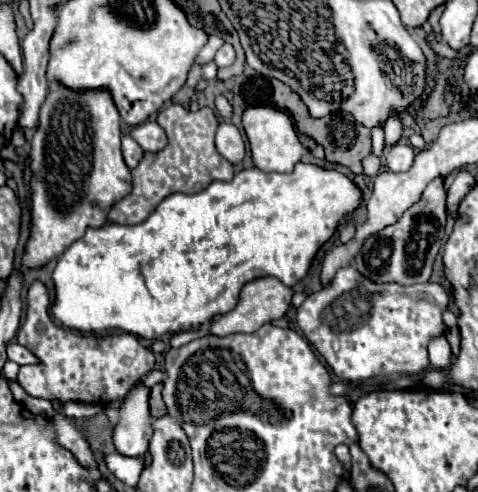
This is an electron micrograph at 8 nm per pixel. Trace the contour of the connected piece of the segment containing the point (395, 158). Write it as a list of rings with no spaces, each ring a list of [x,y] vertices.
[[[398,142],[386,150],[384,158],[386,158],[386,166],[392,168],[392,172],[404,172],[412,166],[414,148],[404,142]]]

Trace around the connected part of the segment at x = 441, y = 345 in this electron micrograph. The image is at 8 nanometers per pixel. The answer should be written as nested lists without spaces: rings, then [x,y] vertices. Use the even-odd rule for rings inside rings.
[[[434,336],[430,340],[428,354],[430,354],[430,364],[435,369],[446,368],[451,364],[451,347],[444,336]]]

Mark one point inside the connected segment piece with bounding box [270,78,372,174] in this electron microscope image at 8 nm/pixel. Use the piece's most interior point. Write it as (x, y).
(347, 142)

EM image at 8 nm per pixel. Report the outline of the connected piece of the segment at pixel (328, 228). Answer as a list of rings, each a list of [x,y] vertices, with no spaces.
[[[298,162],[294,166],[294,170],[288,172],[288,174],[278,174],[278,172],[268,174],[268,172],[252,166],[252,168],[240,170],[230,182],[212,182],[208,188],[204,188],[198,194],[172,194],[166,200],[162,200],[160,206],[156,208],[156,212],[150,214],[140,224],[120,226],[120,224],[108,222],[100,228],[88,228],[86,234],[80,240],[76,240],[60,256],[60,260],[54,268],[52,280],[54,280],[54,286],[56,286],[56,302],[54,302],[52,312],[64,326],[80,330],[80,332],[100,334],[104,330],[116,328],[116,330],[124,330],[124,332],[154,340],[154,338],[160,338],[162,334],[176,334],[176,332],[184,332],[184,330],[196,330],[202,322],[210,320],[214,314],[226,314],[226,312],[234,310],[236,304],[240,302],[242,286],[250,280],[256,280],[256,278],[262,278],[262,276],[274,276],[286,286],[294,286],[298,280],[302,280],[308,274],[308,270],[312,266],[312,260],[314,260],[316,252],[320,250],[320,246],[334,236],[340,220],[352,216],[354,210],[360,208],[360,202],[362,202],[362,190],[348,176],[344,176],[338,170],[330,170],[330,168],[316,166],[316,164],[306,164],[306,162]]]

